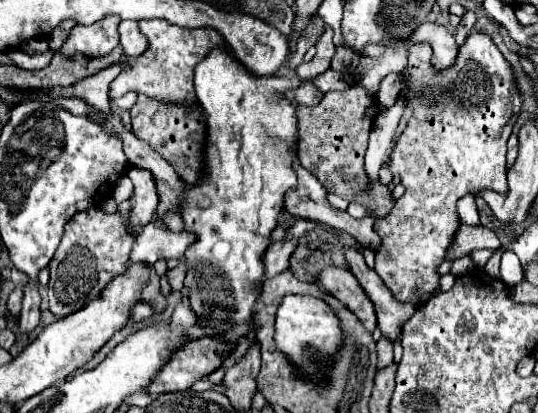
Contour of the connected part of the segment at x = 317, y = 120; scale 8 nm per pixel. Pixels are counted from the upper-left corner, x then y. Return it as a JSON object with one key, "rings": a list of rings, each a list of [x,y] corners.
{"rings":[[[352,84],[348,90],[342,90],[342,92],[326,92],[316,106],[298,106],[298,110],[296,110],[298,120],[300,120],[298,158],[300,158],[300,164],[310,174],[314,174],[322,182],[322,186],[326,186],[328,192],[334,192],[348,202],[356,202],[356,204],[366,206],[370,216],[384,218],[394,206],[392,186],[382,184],[382,182],[370,184],[370,178],[364,170],[364,154],[368,148],[368,134],[372,130],[372,118],[368,118],[368,114],[366,114],[366,110],[370,106],[376,106],[376,98],[372,94],[368,94],[368,90],[360,84]]]}

